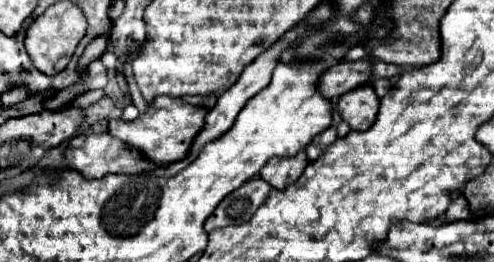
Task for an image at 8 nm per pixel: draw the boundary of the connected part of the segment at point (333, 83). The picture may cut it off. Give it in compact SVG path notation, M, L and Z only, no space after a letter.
M366 60L340 62L320 74L318 92L328 100L336 100L346 90L354 90L354 86L370 82L368 78L370 78L370 62Z

